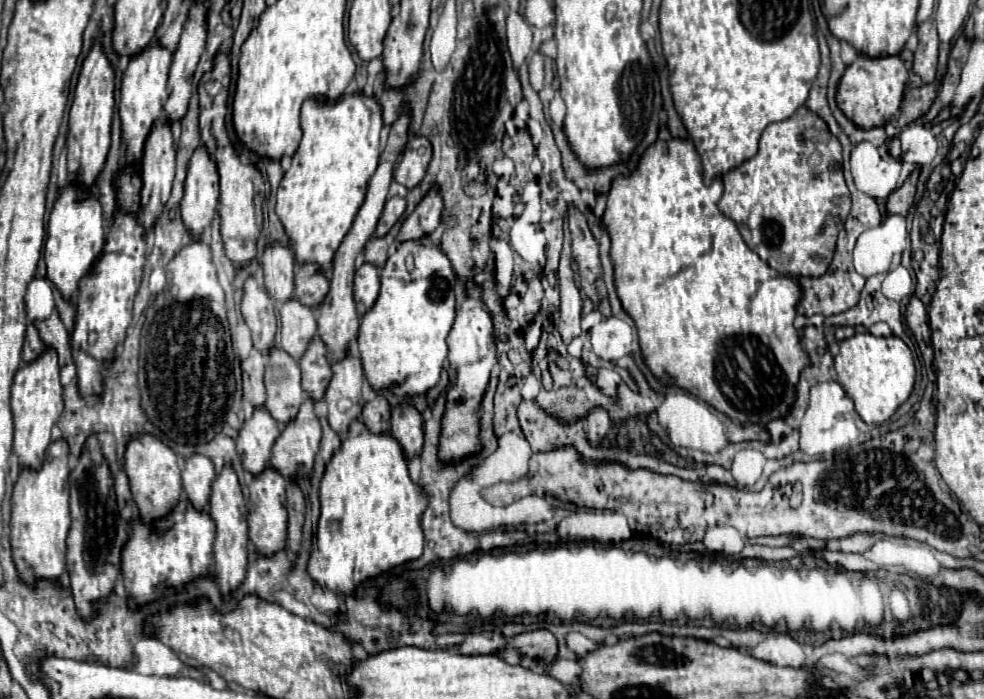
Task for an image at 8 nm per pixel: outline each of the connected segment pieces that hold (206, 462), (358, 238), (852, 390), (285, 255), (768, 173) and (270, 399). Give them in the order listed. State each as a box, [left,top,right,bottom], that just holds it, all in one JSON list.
[[183,453,215,509],[319,105,411,359],[835,333,915,423],[263,243,295,301],[719,107,851,277],[265,347,305,425]]

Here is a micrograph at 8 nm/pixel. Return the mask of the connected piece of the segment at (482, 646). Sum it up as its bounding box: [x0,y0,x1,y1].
[457,631,505,655]

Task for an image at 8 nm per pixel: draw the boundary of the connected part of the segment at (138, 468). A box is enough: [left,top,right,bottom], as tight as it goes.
[125,433,181,519]

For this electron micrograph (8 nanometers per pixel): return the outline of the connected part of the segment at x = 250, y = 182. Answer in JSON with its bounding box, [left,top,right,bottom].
[201,51,265,267]

